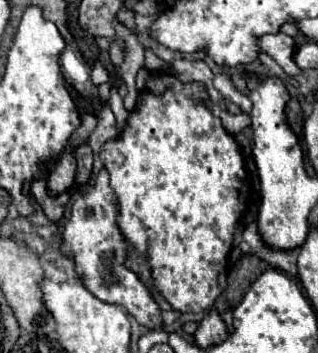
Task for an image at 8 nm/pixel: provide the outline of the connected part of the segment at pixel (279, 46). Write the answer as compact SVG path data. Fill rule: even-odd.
M267 33L259 37L259 47L269 53L285 73L299 73L299 67L293 63L293 59L289 59L289 51L293 51L293 37L285 33Z

